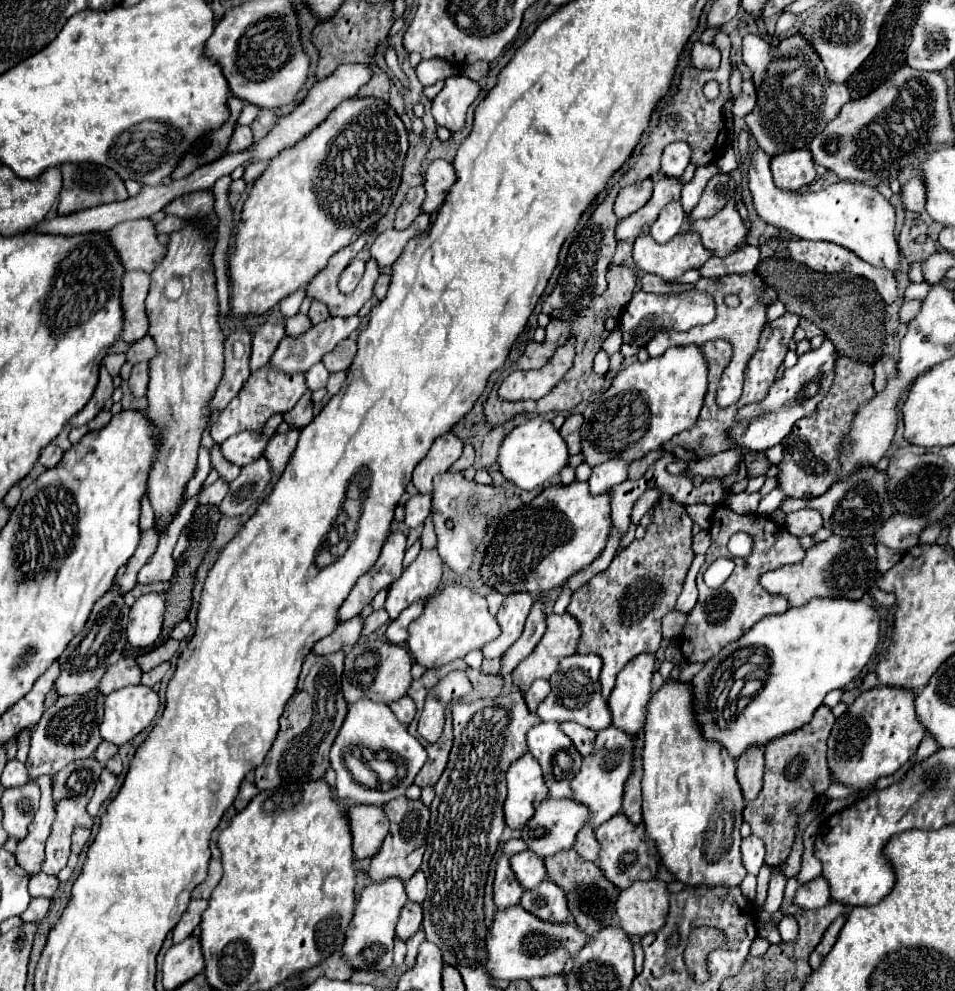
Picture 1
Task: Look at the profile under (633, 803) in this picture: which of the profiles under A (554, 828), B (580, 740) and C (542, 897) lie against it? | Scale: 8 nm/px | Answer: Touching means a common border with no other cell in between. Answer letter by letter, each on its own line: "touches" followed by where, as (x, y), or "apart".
A: apart
B: apart
C: apart

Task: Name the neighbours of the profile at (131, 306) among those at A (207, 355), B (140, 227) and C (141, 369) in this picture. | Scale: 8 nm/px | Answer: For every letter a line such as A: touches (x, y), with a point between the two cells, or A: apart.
A: touches (145, 304)
B: touches (138, 269)
C: apart

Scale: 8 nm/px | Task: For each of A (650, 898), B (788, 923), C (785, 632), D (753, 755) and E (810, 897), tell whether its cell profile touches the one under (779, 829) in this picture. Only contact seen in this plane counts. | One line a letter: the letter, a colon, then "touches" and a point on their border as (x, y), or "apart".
A: apart
B: apart
C: touches (796, 728)
D: touches (762, 776)
E: apart

